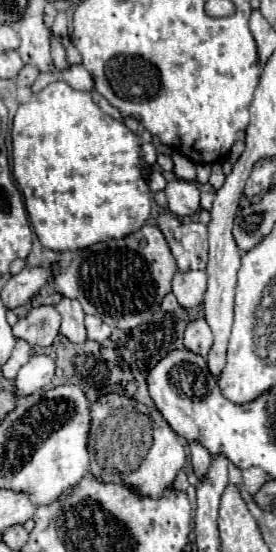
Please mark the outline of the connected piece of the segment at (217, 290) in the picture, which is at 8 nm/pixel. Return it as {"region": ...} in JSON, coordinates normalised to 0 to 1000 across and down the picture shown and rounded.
{"region":[[[772,366],[764,377],[764,402],[757,402],[757,475],[750,475],[750,529],[743,529],[743,580],[772,598],[779,620],[764,627],[757,638],[757,670],[772,681],[793,681],[808,663],[815,663],[815,645],[822,645],[822,616],[837,605],[837,591],[844,591],[844,540],[851,540],[851,518],[859,518],[859,489],[866,489],[866,449],[844,435],[837,413],[844,413],[844,395],[859,388],[859,373],[844,373],[844,380],[801,380],[801,373],[786,373],[786,366]]]}

